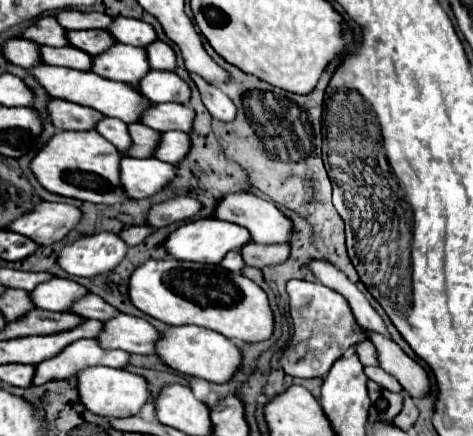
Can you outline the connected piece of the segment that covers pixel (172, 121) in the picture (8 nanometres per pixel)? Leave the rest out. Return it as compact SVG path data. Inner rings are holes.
M176 102L150 104L140 116L140 124L156 132L168 132L168 130L188 132L192 128L192 120L194 120L194 110L186 104L176 104Z

